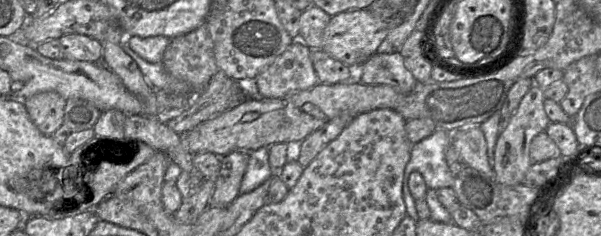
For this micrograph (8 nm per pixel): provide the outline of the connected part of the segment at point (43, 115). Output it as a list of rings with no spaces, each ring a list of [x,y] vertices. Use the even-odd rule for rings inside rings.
[[[41,92],[24,101],[31,121],[38,130],[51,136],[62,124],[66,100],[56,92]]]

